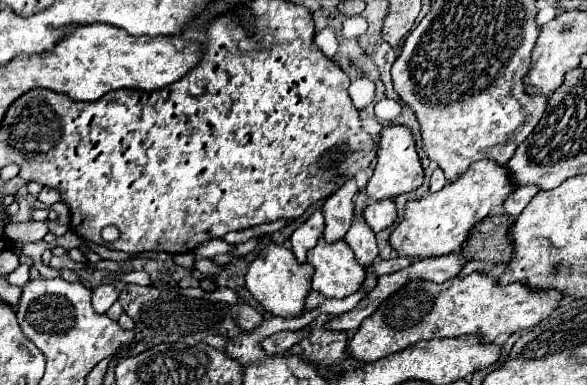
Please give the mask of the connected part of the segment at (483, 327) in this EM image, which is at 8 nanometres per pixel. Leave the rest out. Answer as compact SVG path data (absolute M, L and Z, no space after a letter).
M473 272L465 278L457 276L445 284L429 280L407 282L361 324L349 342L349 354L363 362L373 362L421 340L457 338L465 334L483 334L487 342L493 342L499 334L513 334L539 324L559 306L561 298L563 294L559 290L533 290L525 284L501 286L497 278L485 272Z

